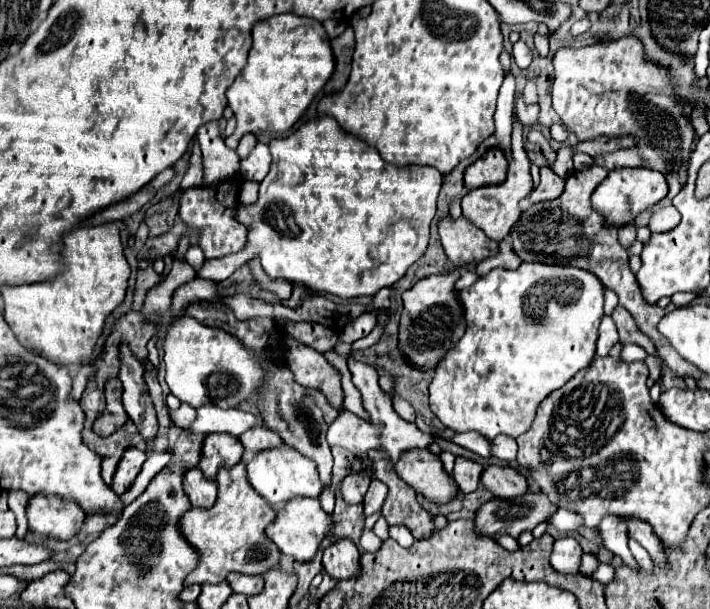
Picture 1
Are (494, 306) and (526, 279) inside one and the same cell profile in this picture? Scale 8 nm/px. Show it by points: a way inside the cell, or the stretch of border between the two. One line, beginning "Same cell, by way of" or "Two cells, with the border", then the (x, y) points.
Same cell, by way of (497, 305)

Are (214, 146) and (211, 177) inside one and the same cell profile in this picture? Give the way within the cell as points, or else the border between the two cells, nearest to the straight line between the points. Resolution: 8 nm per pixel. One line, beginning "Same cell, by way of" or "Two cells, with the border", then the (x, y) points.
Same cell, by way of (211, 162)

